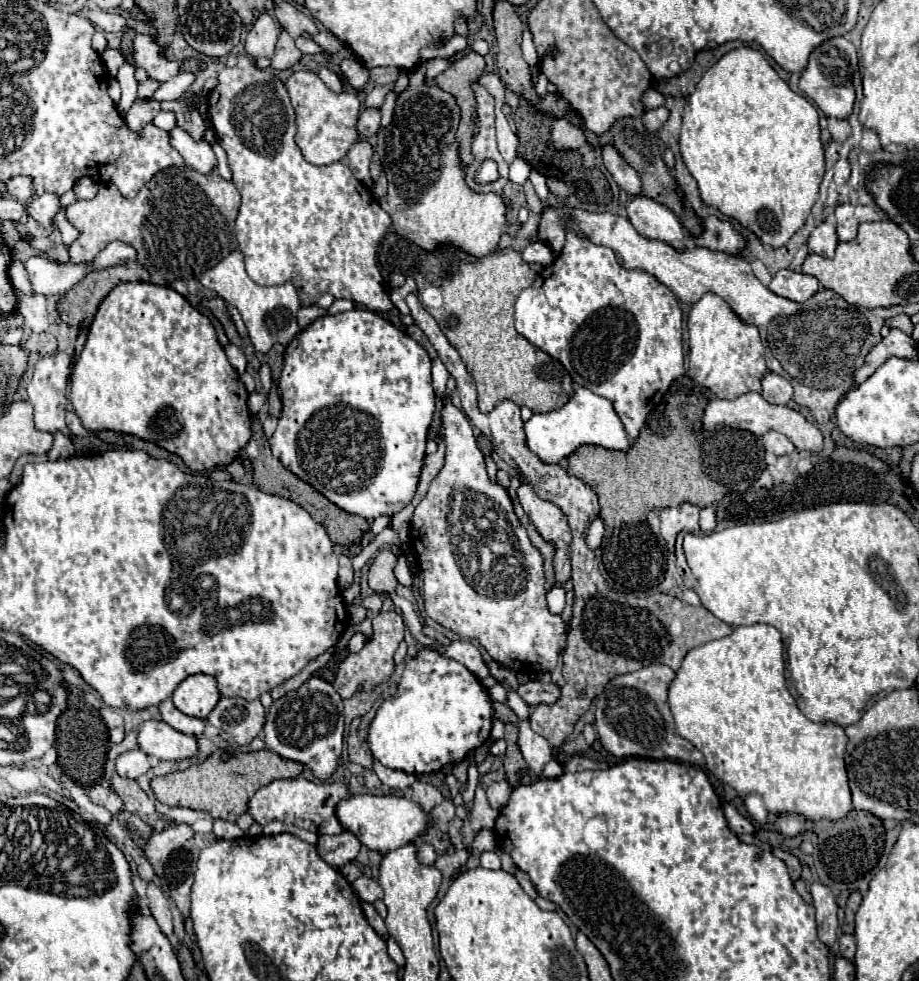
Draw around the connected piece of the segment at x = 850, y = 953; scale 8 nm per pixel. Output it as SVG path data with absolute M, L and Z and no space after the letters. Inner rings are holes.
M841 935L839 937L839 951L847 961L855 959L855 937L853 935Z

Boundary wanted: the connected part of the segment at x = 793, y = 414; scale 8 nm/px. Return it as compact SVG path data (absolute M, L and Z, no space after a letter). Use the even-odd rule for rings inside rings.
M743 393L733 401L731 399L711 399L703 411L703 431L715 431L715 429L723 429L723 427L743 429L743 431L751 431L755 435L765 435L767 431L779 431L797 449L805 449L805 451L819 451L823 447L823 435L813 423L809 423L795 409L767 403L759 393Z

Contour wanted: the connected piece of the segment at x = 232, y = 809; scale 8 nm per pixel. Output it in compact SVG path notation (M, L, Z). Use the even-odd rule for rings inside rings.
M217 749L203 763L191 765L185 771L175 771L163 777L151 779L151 789L155 799L163 805L189 807L209 813L213 819L237 821L239 815L247 811L247 801L263 785L269 785L275 779L291 779L301 773L303 765L283 759L269 749L255 753L243 753L237 749Z

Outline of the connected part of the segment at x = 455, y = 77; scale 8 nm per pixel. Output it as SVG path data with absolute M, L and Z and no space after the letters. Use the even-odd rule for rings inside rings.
M471 51L465 57L453 61L435 79L435 83L441 89L445 89L457 97L457 103L461 107L461 125L457 131L457 141L459 141L461 159L467 165L473 163L471 137L475 137L475 133L479 133L479 121L475 117L475 95L471 93L471 85L483 75L483 71L485 71L485 59L481 55L477 55L475 51Z

